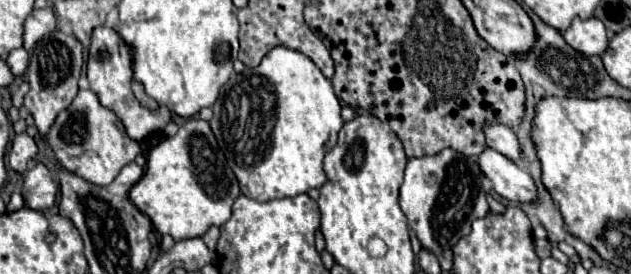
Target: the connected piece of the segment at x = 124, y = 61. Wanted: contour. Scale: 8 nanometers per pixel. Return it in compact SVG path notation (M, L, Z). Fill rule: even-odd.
M99 26L92 32L91 50L89 50L89 60L87 60L87 78L89 78L91 90L97 94L101 106L109 108L123 122L127 134L133 140L139 142L145 136L149 136L151 132L161 132L165 128L165 124L171 120L171 112L167 108L161 106L157 112L147 110L133 96L133 90L131 90L131 60L129 60L129 54L125 54L125 58L121 56L121 38L111 28Z

